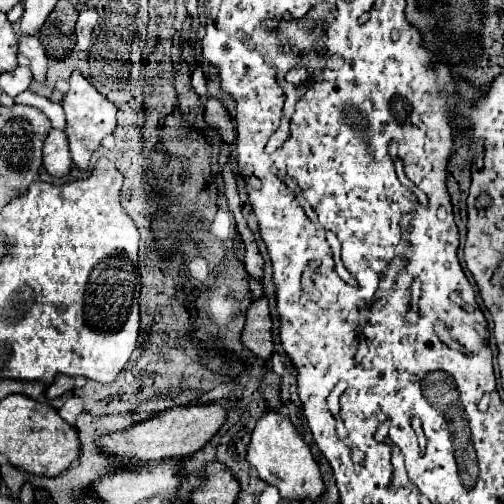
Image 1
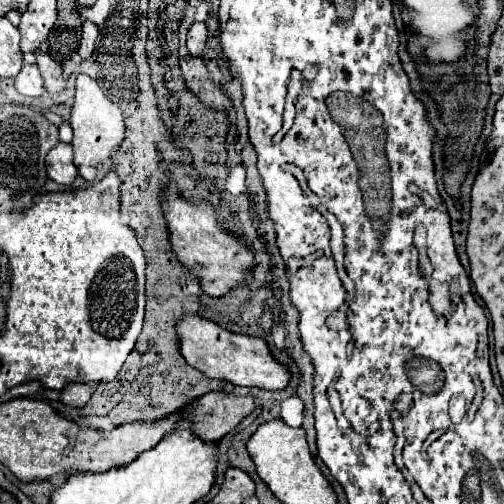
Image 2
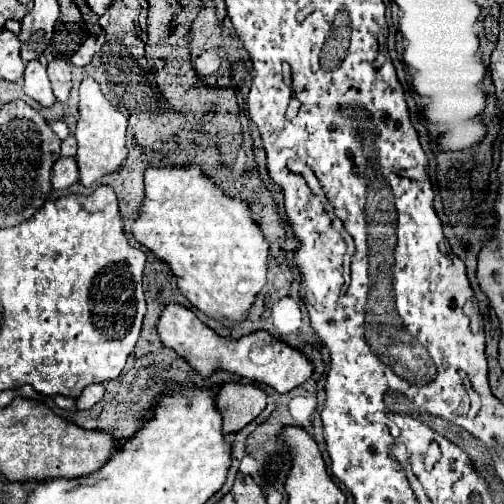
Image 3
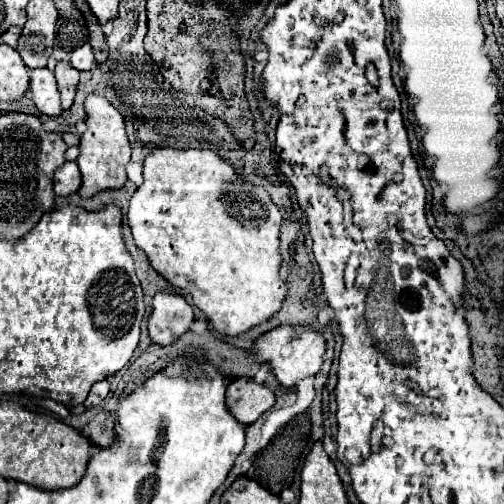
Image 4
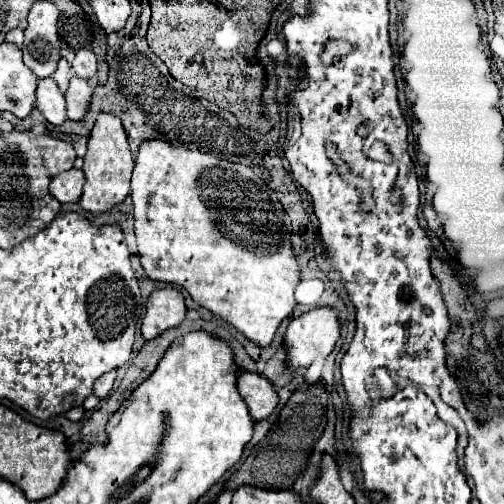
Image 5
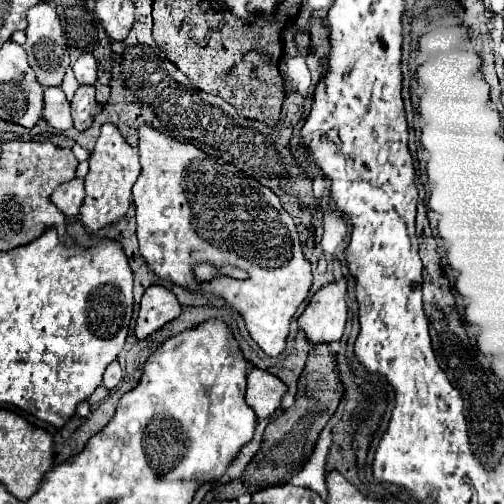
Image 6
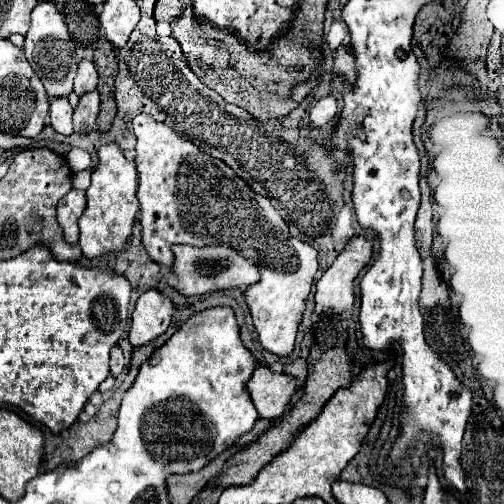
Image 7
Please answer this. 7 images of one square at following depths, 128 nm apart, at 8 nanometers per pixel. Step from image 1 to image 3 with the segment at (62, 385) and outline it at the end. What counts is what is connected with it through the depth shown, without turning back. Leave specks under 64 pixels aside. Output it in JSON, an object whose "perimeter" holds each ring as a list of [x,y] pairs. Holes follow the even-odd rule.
{"perimeter":[[[92,384],[92,386],[84,388],[82,396],[76,400],[78,410],[88,410],[88,408],[92,408],[94,404],[98,404],[98,402],[104,398],[104,392],[106,392],[104,384]]]}

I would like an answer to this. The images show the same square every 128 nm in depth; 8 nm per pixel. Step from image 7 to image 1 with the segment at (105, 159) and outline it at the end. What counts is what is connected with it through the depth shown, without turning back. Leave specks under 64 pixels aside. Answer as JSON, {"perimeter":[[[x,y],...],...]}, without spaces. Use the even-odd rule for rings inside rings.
{"perimeter":[[[74,70],[70,76],[70,90],[64,96],[62,108],[66,112],[66,136],[70,142],[72,160],[76,168],[86,172],[90,168],[90,156],[102,144],[102,138],[112,134],[114,128],[118,126],[118,120],[116,120],[118,106],[110,102],[106,96],[102,96],[78,70]]]}

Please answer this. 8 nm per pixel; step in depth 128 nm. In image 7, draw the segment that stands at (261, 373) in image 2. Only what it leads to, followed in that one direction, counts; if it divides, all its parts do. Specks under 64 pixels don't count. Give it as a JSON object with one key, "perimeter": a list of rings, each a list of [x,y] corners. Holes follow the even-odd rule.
{"perimeter":[[[352,236],[332,266],[316,284],[316,306],[324,312],[342,314],[354,304],[354,278],[372,258],[372,240]],[[148,290],[136,300],[136,308],[132,312],[132,326],[128,332],[128,340],[134,348],[148,344],[158,338],[170,326],[174,314],[174,304],[160,294],[158,290]]]}

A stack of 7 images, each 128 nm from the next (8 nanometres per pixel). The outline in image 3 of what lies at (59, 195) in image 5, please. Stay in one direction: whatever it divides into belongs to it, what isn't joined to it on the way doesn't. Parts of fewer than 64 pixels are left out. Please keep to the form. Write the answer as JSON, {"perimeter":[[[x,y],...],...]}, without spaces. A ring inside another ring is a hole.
{"perimeter":[[[60,156],[52,168],[52,186],[56,190],[68,188],[78,182],[78,166],[74,158],[64,158]]]}

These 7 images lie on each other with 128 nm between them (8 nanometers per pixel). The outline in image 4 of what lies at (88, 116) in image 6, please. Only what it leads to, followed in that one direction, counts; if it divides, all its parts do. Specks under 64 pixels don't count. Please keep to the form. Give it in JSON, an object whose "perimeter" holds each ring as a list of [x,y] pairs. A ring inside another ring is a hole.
{"perimeter":[[[58,62],[54,74],[58,80],[58,90],[62,94],[62,108],[70,110],[80,82],[80,72],[76,72],[76,68],[72,68],[68,62]]]}

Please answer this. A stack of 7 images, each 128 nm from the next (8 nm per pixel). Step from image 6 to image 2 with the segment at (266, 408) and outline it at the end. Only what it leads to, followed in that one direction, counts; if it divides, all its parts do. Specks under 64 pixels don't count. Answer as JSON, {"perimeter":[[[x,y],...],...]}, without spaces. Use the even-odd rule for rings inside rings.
{"perimeter":[[[222,390],[208,392],[196,400],[196,408],[186,408],[182,414],[192,420],[196,436],[206,442],[218,442],[232,432],[256,408],[252,396],[226,394]]]}

